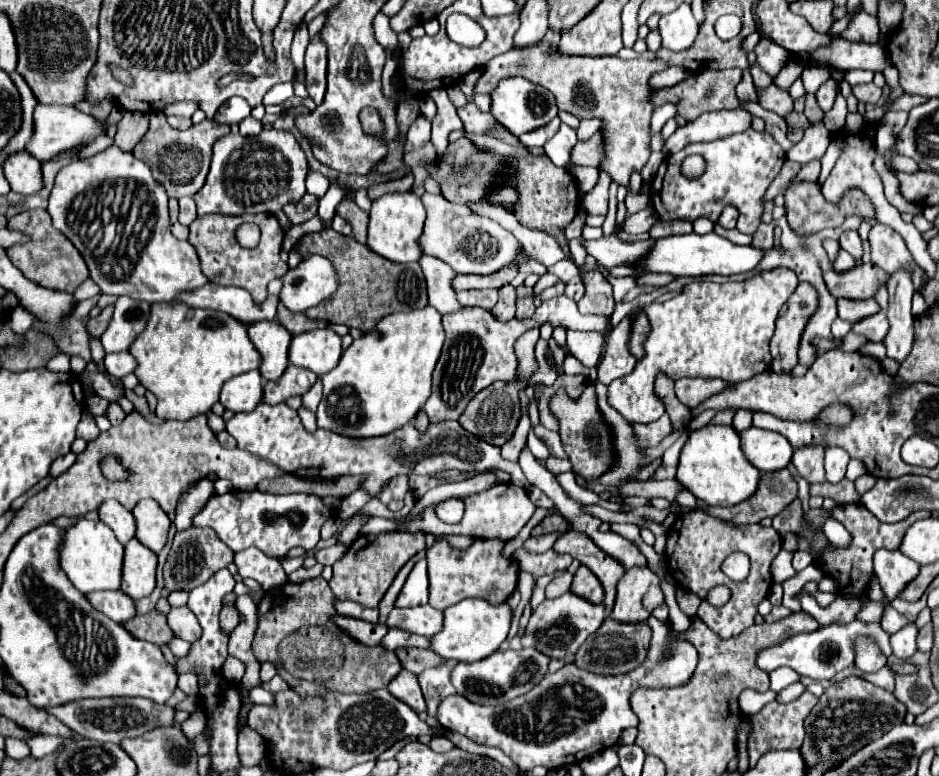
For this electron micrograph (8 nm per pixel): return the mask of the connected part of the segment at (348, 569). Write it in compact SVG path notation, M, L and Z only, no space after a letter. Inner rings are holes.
M392 531L382 535L360 535L350 547L348 553L334 563L334 575L328 581L332 593L338 601L356 601L364 607L378 607L392 579L400 571L400 567L418 551L426 549L424 533L404 533Z

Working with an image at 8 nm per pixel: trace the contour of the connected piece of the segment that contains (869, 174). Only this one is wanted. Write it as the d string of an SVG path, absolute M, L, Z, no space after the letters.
M864 129L862 133L856 133L856 135L842 135L842 133L840 133L838 137L842 137L842 139L846 141L846 149L844 149L844 153L840 155L840 159L836 161L836 167L834 167L832 173L828 175L826 183L822 185L824 197L826 197L828 201L838 201L846 189L858 187L858 189L862 189L862 191L872 199L872 203L874 203L874 207L876 207L876 213L882 213L882 195L884 195L884 191L882 191L882 181L880 181L878 173L876 173L874 167L872 167L872 159L874 159L874 155L876 155L874 135Z

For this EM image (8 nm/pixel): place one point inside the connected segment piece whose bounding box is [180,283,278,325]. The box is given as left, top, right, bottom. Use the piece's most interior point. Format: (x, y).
(232, 300)

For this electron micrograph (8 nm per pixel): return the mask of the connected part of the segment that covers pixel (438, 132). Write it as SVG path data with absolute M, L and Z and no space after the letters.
M434 91L430 93L430 97L436 101L438 105L438 113L436 117L431 120L431 142L436 147L436 155L438 159L444 159L444 151L448 147L448 133L454 131L454 129L464 129L464 123L460 121L460 117L456 115L456 109L454 105L448 101L448 95L446 91L442 93L436 93Z

